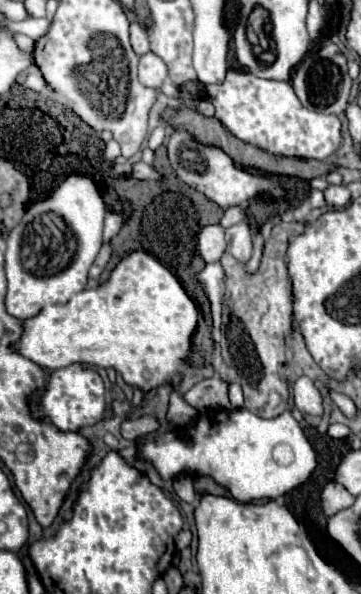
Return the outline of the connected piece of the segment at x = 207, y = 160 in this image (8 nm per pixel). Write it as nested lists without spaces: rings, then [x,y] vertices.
[[[175,130],[171,134],[167,150],[169,150],[169,162],[171,162],[173,170],[175,170],[175,174],[185,184],[189,184],[197,192],[205,194],[221,210],[227,210],[231,206],[247,208],[261,194],[267,194],[271,198],[283,198],[285,196],[285,190],[277,182],[273,182],[269,176],[253,176],[253,174],[237,168],[233,164],[233,160],[223,150],[203,146],[203,144],[195,142],[193,136],[189,132],[185,132],[185,130]]]

